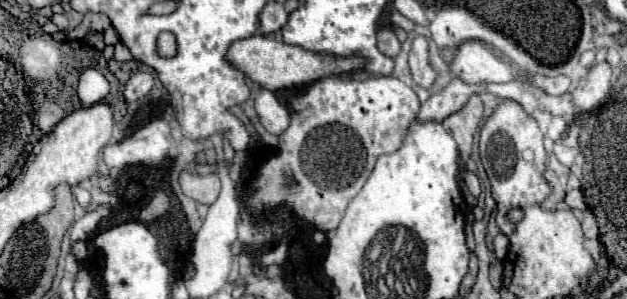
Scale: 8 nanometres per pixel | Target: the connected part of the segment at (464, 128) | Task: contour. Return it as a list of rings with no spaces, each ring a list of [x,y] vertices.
[[[472,95],[468,99],[468,103],[452,113],[450,117],[446,117],[442,121],[442,127],[454,137],[454,141],[458,143],[458,151],[460,151],[460,159],[462,159],[462,165],[468,161],[470,157],[470,149],[472,149],[472,135],[474,131],[480,127],[480,121],[482,121],[482,101],[478,95]]]

